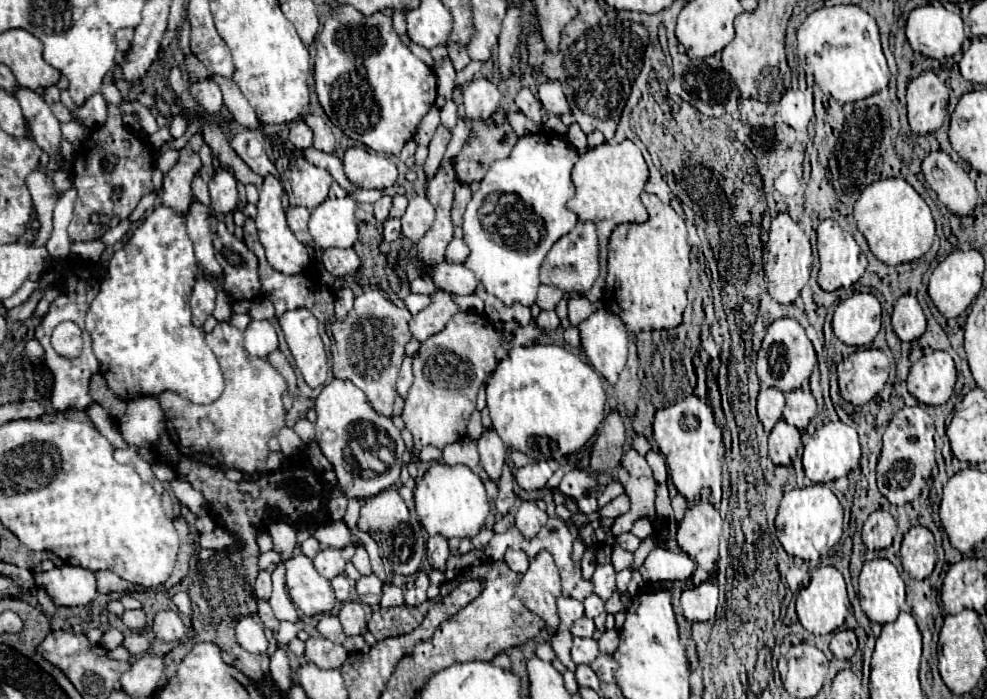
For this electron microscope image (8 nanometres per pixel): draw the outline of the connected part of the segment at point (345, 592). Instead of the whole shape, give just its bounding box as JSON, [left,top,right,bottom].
[331,574,349,602]

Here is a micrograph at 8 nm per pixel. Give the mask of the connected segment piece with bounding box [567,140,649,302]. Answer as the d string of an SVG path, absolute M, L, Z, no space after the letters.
M623 140L621 144L601 144L597 148L589 148L579 162L573 166L573 184L577 188L575 196L567 202L567 208L573 210L579 220L593 220L597 222L599 228L599 262L601 262L601 274L591 286L589 292L583 292L589 300L599 300L603 296L605 288L605 276L607 276L607 242L615 226L625 224L625 222L645 222L647 220L647 210L641 202L641 192L643 186L649 178L647 164L643 160L641 150L631 142Z

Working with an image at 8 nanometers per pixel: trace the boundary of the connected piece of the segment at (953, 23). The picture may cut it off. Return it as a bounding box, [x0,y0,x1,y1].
[907,2,965,58]

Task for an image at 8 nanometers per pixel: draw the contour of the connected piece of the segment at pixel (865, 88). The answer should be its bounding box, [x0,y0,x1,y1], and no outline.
[797,4,889,102]

